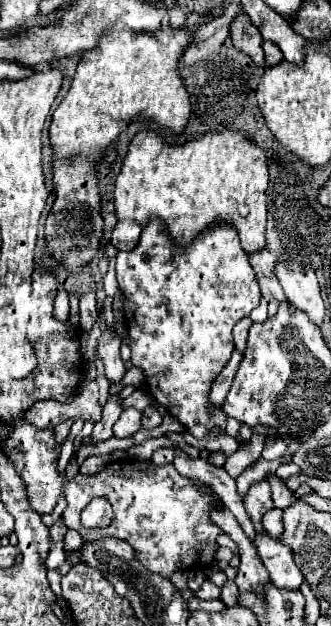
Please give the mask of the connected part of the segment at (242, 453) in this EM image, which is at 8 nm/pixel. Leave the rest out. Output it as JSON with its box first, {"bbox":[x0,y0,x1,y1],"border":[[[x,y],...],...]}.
{"bbox":[224,434,265,480],"border":[[[253,434],[245,446],[240,446],[234,454],[226,459],[224,468],[234,480],[247,466],[251,466],[255,460],[259,460],[263,444],[265,444],[265,436]]]}

